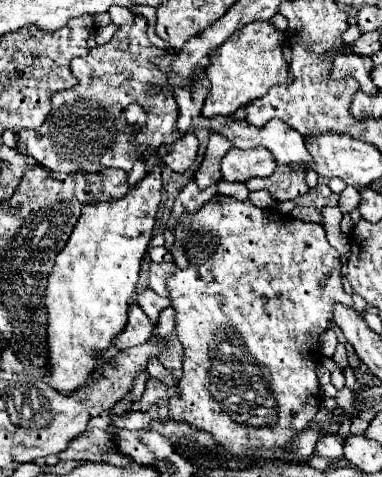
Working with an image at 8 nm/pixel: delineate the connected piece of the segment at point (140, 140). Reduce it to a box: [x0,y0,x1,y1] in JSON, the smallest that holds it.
[16,16,182,172]

